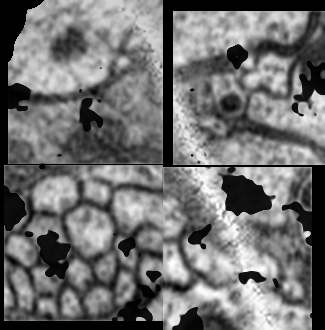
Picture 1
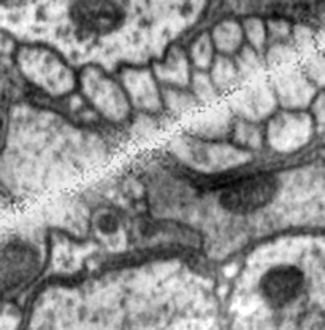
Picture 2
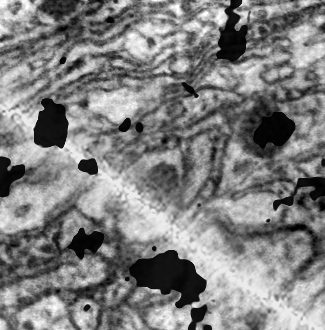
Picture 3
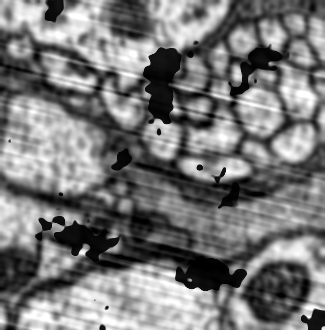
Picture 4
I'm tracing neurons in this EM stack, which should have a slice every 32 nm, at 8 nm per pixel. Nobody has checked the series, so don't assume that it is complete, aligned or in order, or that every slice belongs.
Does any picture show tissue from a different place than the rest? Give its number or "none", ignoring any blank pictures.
3

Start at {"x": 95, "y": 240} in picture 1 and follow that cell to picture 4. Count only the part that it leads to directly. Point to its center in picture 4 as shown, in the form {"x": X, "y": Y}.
{"x": 260, "y": 111}

